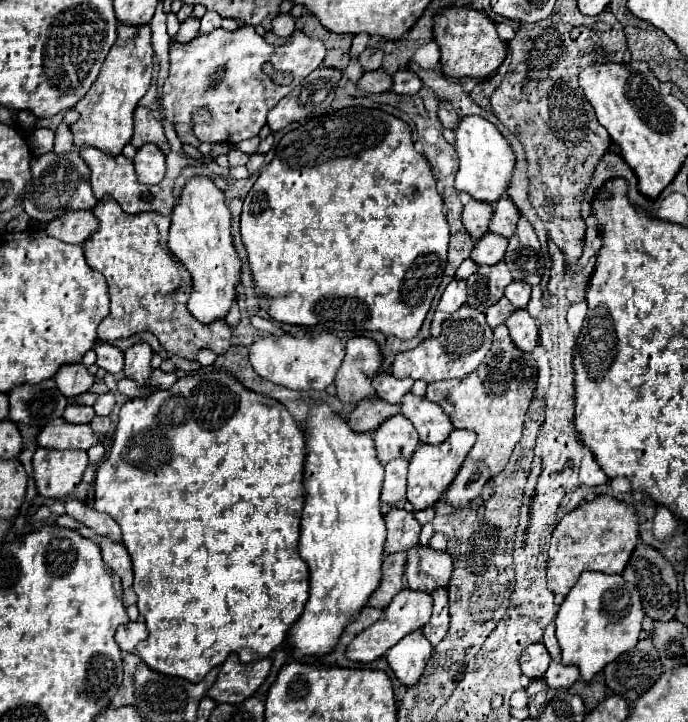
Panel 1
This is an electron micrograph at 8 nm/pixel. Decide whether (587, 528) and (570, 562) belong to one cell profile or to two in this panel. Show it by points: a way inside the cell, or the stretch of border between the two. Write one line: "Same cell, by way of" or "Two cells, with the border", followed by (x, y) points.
Same cell, by way of (577, 562)

